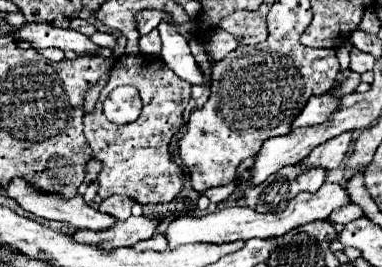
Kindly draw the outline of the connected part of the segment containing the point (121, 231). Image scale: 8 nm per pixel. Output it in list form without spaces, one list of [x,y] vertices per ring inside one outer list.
[[[145,215],[141,217],[129,217],[127,221],[117,221],[115,229],[111,231],[103,231],[103,241],[97,241],[95,245],[101,247],[101,251],[113,251],[119,247],[133,247],[135,243],[149,239],[153,235],[153,231],[157,229],[159,221],[149,219]]]

